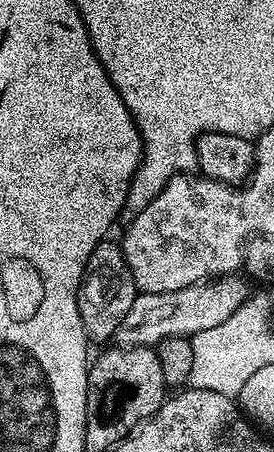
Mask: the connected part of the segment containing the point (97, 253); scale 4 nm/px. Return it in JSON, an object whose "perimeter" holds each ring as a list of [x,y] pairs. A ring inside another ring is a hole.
{"perimeter":[[[104,240],[93,248],[87,266],[83,270],[83,282],[79,286],[77,308],[81,316],[83,331],[87,334],[88,343],[110,343],[111,337],[118,335],[123,328],[129,308],[133,308],[136,296],[135,281],[129,272],[129,264],[123,255],[122,245],[118,241]]]}

